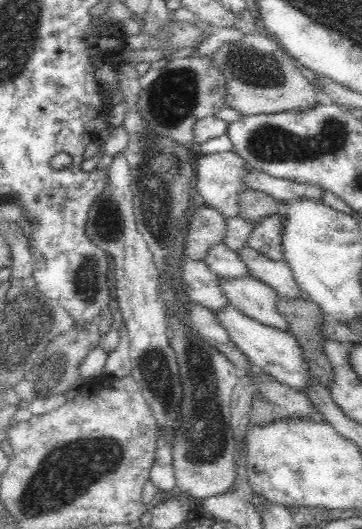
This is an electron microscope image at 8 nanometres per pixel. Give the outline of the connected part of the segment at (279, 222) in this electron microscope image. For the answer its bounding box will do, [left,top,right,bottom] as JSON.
[248,214,286,260]

